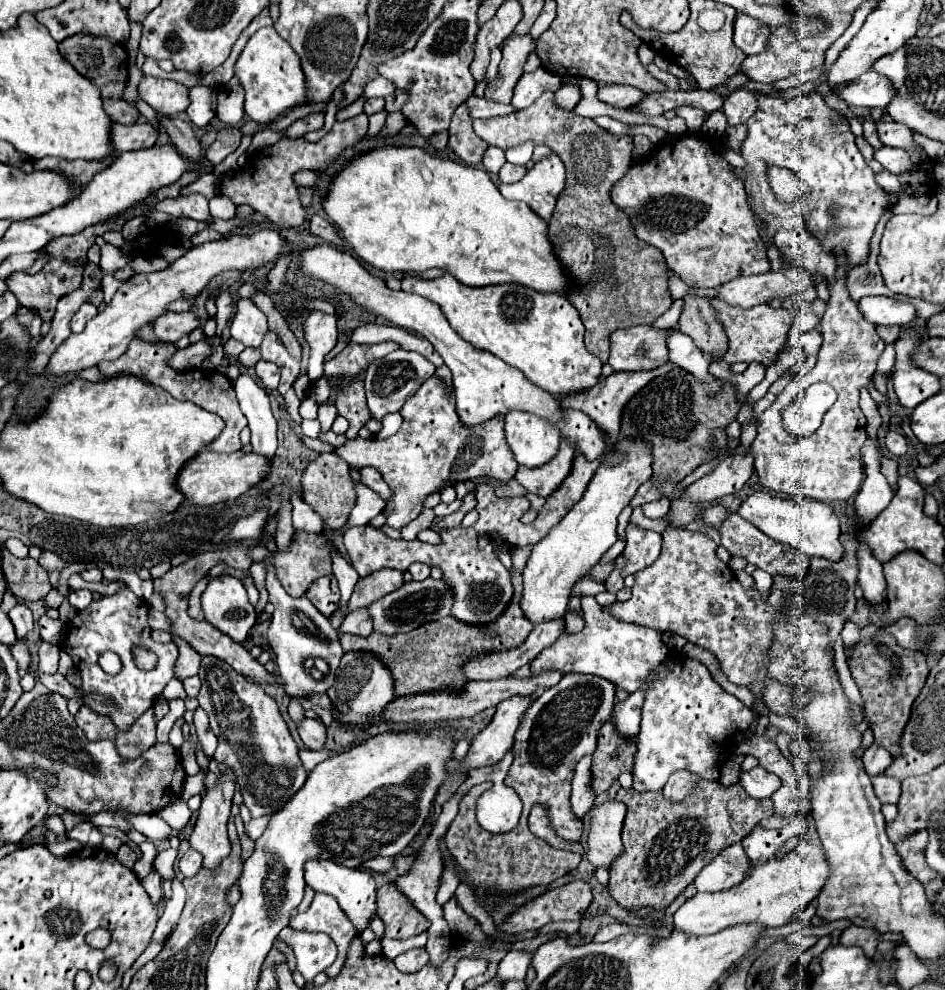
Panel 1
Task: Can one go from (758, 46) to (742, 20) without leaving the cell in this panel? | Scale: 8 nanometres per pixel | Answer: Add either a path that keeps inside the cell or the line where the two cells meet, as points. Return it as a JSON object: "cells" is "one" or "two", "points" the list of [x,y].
{"cells":"one","points":[[754,49],[741,43]]}

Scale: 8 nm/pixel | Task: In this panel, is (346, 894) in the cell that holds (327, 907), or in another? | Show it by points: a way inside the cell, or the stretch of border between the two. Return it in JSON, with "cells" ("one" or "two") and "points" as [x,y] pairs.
{"cells":"two","points":[[316,892],[322,892],[334,896],[337,899],[337,902],[341,907],[341,910],[347,915],[347,918],[353,923],[355,930],[359,934]]}

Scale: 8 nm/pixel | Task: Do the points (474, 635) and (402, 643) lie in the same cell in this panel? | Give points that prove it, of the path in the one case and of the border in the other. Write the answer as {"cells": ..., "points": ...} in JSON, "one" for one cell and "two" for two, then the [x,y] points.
{"cells":"one","points":[[437,644]]}

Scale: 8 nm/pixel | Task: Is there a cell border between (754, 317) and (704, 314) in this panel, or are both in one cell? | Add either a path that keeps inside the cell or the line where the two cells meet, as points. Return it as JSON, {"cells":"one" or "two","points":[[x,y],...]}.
{"cells":"two","points":[[712,299],[711,306],[715,309],[717,320],[723,325],[723,328],[727,333],[728,350],[727,353],[724,355],[724,359]]}

